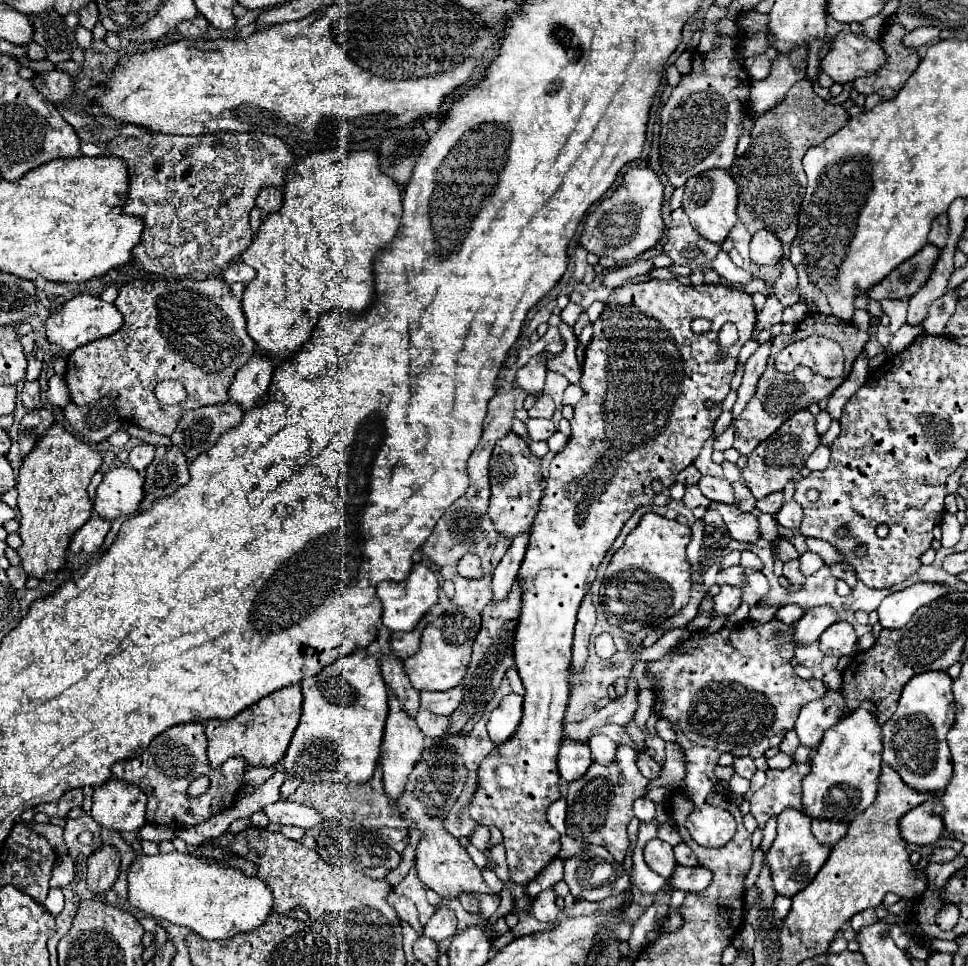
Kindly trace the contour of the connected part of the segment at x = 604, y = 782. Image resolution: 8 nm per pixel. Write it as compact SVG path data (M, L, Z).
M618 747L616 749L616 759L608 765L592 763L590 769L586 771L584 777L578 781L572 781L568 787L568 813L566 813L566 835L578 839L578 841L588 841L594 845L602 845L610 851L610 855L622 863L626 857L626 851L630 847L630 839L626 833L626 827L630 819L634 817L632 813L632 803L634 799L642 797L646 793L648 779L640 775L636 767L636 751L632 747Z

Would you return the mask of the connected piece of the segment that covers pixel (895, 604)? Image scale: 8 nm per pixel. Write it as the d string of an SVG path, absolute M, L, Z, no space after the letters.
M914 583L902 591L890 593L878 607L880 625L884 629L900 629L904 627L910 617L922 607L932 603L934 599L942 597L942 593L948 593L948 587L944 583Z

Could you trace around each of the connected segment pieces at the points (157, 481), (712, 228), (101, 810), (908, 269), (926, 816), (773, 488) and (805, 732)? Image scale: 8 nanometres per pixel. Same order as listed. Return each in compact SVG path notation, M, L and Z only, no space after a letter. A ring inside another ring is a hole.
M176 445L156 447L156 455L146 469L144 495L154 501L170 497L178 487L190 481L184 453Z
M710 169L710 171L704 171L704 173L692 177L686 183L682 209L688 213L692 227L702 237L706 237L708 241L720 245L720 243L724 243L730 229L738 221L736 203L738 203L738 191L736 191L736 183L734 183L732 175L728 171L724 171L724 169Z
M110 779L94 789L92 819L110 831L136 831L146 819L146 795L126 781Z
M926 243L922 251L914 257L906 259L900 267L896 267L884 281L868 291L870 299L910 299L920 287L926 285L934 271L934 263L938 261L940 247L936 249L932 243Z
M930 797L922 805L910 809L906 815L900 819L900 835L906 843L916 843L916 845L930 845L934 843L942 831L942 819L932 813L932 805L936 803L936 797Z
M804 409L794 413L782 427L770 435L770 439L764 439L748 457L748 463L742 471L744 483L750 487L752 495L756 499L762 499L770 493L782 491L784 485L804 467L806 459L814 453L814 449L820 445L820 437L814 429L814 417Z
M828 691L822 699L804 705L796 719L796 735L800 739L800 745L814 749L824 737L824 731L838 723L842 707L844 701L838 691Z

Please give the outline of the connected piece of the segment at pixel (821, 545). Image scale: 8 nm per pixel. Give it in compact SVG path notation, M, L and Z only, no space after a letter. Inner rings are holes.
M806 537L806 545L810 551L818 553L822 557L822 561L826 565L832 565L834 563L840 563L842 561L842 555L824 539L816 539L816 537Z

